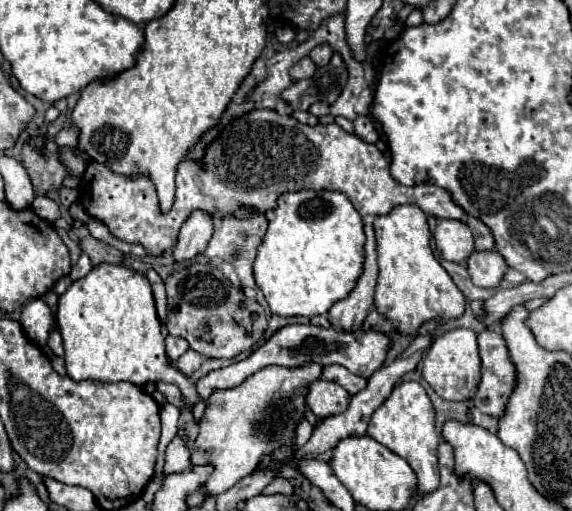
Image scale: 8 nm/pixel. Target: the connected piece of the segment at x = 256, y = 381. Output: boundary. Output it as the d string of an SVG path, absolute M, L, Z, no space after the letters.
M315 363L301 365L299 369L269 365L269 367L253 373L251 377L247 377L241 385L237 385L233 389L215 389L215 393L211 393L207 397L207 409L199 421L199 435L191 449L191 463L195 463L195 465L211 463L215 467L215 471L203 485L203 491L207 495L219 495L219 493L231 489L237 481L247 477L265 457L269 457L275 449L293 443L295 427L305 419L305 413L309 411L309 407L305 403L307 389L313 381L317 381L321 377L323 369L325 369L323 365L315 365Z

